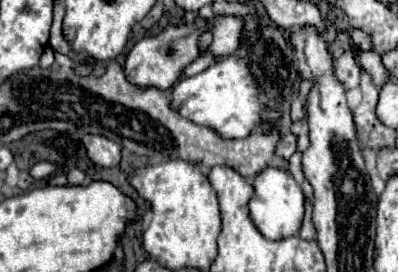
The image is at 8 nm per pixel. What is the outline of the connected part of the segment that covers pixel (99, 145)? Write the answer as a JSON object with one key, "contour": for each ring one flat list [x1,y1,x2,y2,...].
{"contour":[[86,134,82,138,84,146,86,146,86,152,90,156,90,160,98,166,106,166,106,168,112,168,112,166,118,166,120,162,120,146,104,136,96,136,96,134]]}

